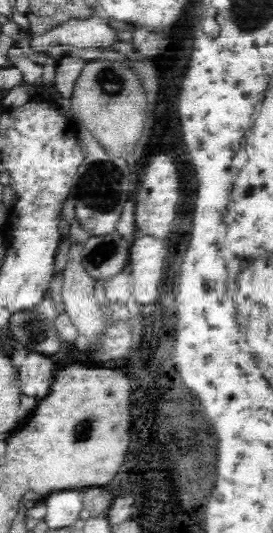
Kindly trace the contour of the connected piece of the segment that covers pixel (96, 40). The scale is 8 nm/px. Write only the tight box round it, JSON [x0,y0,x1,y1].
[29,17,118,57]

